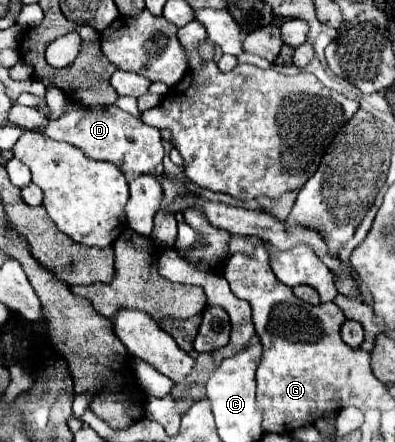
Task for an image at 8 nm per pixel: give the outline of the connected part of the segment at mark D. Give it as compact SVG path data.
M116 105L96 107L96 109L84 107L80 111L66 113L60 119L48 121L48 125L44 129L40 129L40 133L54 141L64 141L74 147L80 147L92 159L110 161L114 165L120 165L122 173L126 173L128 179L132 175L152 173L156 169L156 165L162 163L162 157L164 157L160 129L144 125L142 119L132 117L130 113L118 109Z

